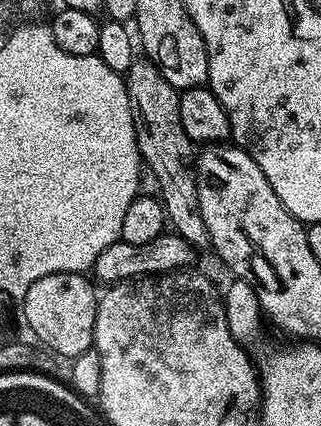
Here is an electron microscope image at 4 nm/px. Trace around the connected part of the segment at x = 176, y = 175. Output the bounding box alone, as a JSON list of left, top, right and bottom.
[125,58,210,250]

